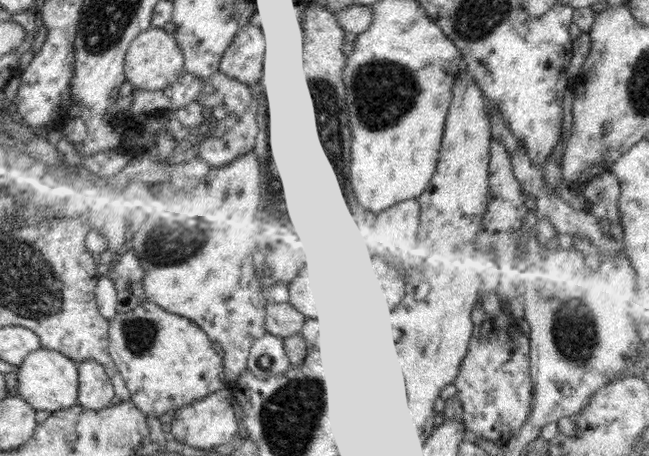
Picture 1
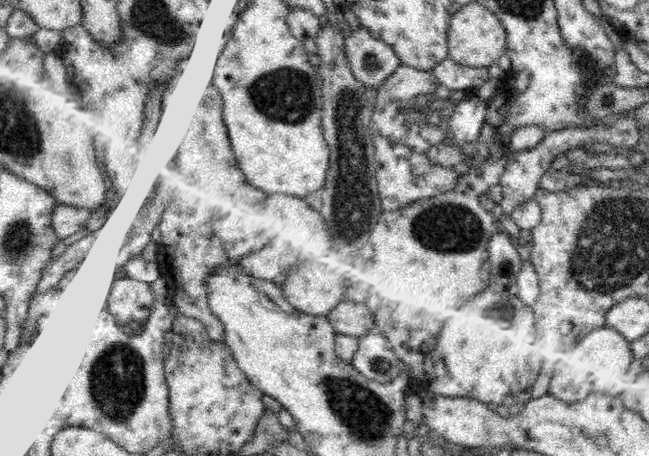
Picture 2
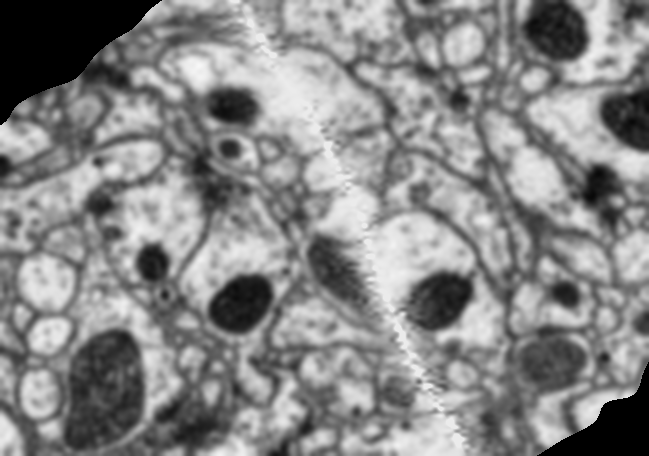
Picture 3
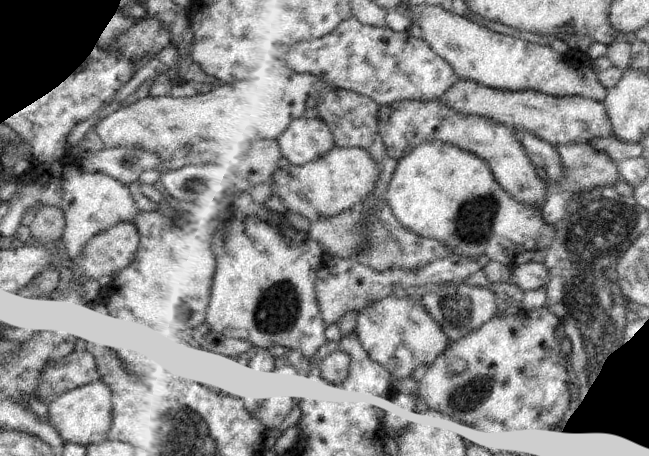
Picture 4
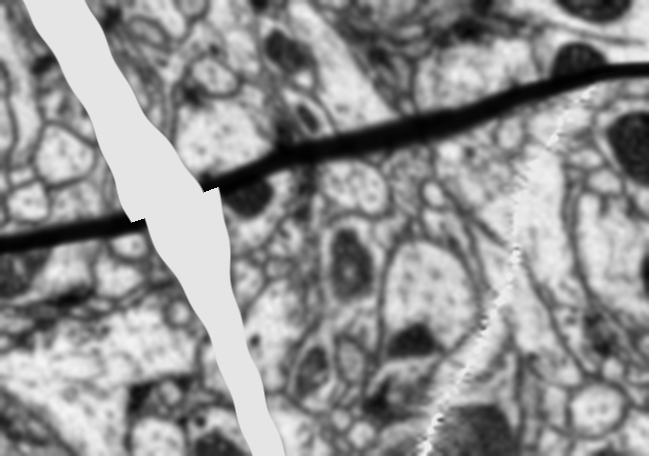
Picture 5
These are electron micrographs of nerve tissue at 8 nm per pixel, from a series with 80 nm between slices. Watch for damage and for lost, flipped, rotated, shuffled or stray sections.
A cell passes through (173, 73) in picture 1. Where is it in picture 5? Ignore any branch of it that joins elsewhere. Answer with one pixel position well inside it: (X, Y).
(157, 445)

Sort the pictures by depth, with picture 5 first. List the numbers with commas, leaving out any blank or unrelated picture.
5, 4, 3, 2, 1

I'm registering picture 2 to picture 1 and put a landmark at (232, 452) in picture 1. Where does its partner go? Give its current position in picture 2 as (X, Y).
(429, 452)

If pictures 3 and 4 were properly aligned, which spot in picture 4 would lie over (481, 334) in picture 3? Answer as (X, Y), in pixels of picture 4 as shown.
(527, 234)

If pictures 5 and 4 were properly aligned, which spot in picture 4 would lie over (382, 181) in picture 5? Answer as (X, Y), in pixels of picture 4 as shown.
(350, 152)

